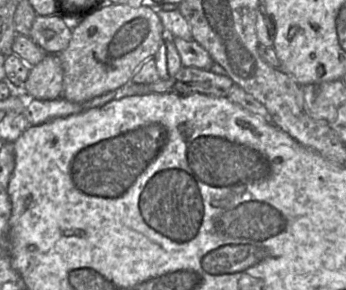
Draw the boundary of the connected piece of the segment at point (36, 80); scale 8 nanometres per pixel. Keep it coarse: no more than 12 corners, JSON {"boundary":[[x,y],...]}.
{"boundary":[[58,54],[30,67],[23,92],[38,100],[62,96]]}

